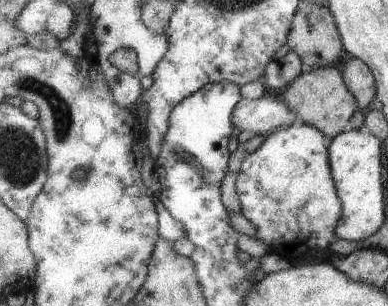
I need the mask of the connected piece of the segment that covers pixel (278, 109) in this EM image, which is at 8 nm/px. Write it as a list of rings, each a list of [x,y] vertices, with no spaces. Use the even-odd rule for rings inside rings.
[[[266,94],[254,100],[241,98],[234,105],[232,117],[236,132],[250,131],[262,135],[298,121],[292,107]]]

